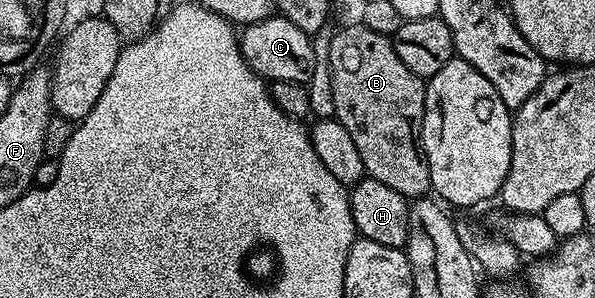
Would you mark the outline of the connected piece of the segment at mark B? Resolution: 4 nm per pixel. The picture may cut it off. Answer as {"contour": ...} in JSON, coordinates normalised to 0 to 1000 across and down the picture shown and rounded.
{"contour":[[[608,74],[585,81],[573,107],[560,104],[555,141],[555,208],[550,238],[558,242],[558,362],[561,399],[582,423],[602,517],[608,527],[608,557],[624,601],[669,638],[687,674],[718,661],[726,644],[726,614],[719,581],[719,544],[706,487],[706,426],[713,406],[714,272],[669,195],[664,144],[654,124],[622,101]]]}

